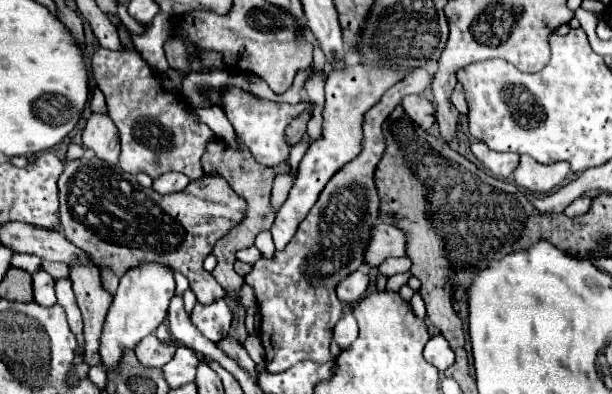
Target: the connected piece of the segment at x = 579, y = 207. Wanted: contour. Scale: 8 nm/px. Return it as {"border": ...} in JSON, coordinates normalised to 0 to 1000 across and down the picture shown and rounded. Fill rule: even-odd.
{"border":[[[944,503],[944,508],[938,508],[938,513],[922,533],[922,543],[925,543],[928,553],[951,548],[951,543],[958,543],[958,538],[964,533],[964,518],[967,518],[964,503]]]}

